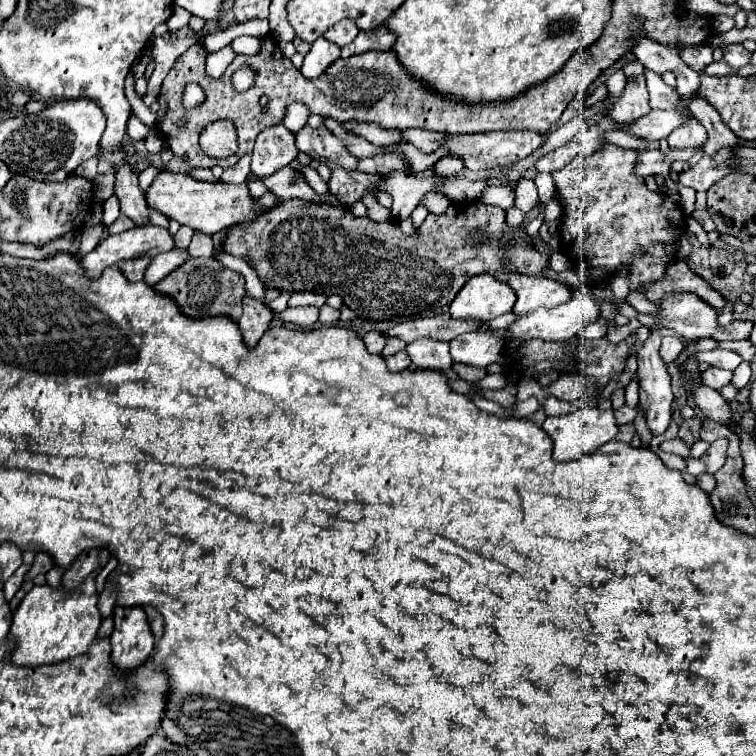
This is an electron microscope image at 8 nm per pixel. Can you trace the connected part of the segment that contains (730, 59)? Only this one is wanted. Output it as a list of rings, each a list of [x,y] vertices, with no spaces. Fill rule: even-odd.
[[[733,43],[733,45],[725,45],[723,49],[725,49],[723,59],[725,59],[725,61],[727,61],[735,71],[751,63],[751,51],[747,51],[743,45]]]

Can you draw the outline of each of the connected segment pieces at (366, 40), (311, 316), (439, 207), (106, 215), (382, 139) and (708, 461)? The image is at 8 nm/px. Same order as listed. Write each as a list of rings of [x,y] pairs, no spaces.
[[[381,27],[377,31],[359,31],[359,35],[355,37],[353,43],[341,47],[341,57],[347,59],[351,55],[357,55],[357,53],[365,53],[365,51],[389,51],[395,43],[395,35],[387,29],[387,27]]]
[[[314,306],[287,308],[283,312],[274,312],[273,318],[281,319],[285,323],[292,323],[295,326],[307,328],[312,327],[319,317],[319,309]]]
[[[429,191],[423,199],[421,199],[421,203],[431,211],[431,213],[435,215],[439,215],[439,213],[445,213],[447,211],[447,207],[451,205],[449,203],[449,199],[445,199],[441,193],[433,193],[433,191]]]
[[[113,194],[106,199],[103,205],[103,224],[108,227],[111,225],[120,215],[120,203],[117,196]]]
[[[343,121],[341,127],[369,143],[373,143],[375,147],[383,147],[383,145],[391,145],[391,143],[403,143],[407,141],[403,137],[401,131],[391,131],[391,129],[383,129],[379,125],[367,125],[367,123],[357,123],[357,121]]]
[[[717,439],[709,445],[707,453],[701,457],[701,461],[707,465],[709,473],[715,473],[725,463],[725,451],[727,451],[729,439]]]

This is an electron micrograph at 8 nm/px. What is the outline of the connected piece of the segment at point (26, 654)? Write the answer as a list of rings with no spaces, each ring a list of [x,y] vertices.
[[[97,571],[87,575],[87,579],[75,591],[67,591],[63,587],[53,589],[49,585],[37,585],[25,595],[19,609],[13,615],[11,625],[11,635],[17,643],[13,663],[29,667],[61,663],[65,659],[79,657],[89,649],[101,625],[95,577]]]

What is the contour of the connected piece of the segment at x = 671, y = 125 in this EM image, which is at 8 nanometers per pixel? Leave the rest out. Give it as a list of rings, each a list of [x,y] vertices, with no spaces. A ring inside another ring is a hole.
[[[653,109],[643,119],[637,119],[637,123],[633,123],[631,127],[623,127],[623,125],[619,125],[619,127],[627,133],[641,137],[641,139],[659,141],[659,139],[669,137],[677,127],[681,127],[681,123],[687,123],[687,119],[691,119],[691,117],[693,117],[691,113]]]

